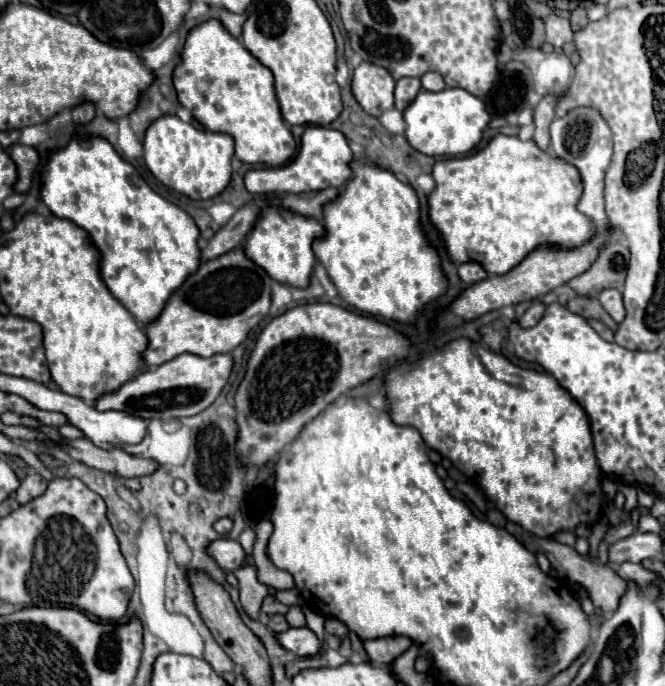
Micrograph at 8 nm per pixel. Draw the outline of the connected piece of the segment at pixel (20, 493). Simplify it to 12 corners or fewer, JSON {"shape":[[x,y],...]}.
{"shape":[[28,474],[16,490],[20,504],[44,494],[48,482]]}

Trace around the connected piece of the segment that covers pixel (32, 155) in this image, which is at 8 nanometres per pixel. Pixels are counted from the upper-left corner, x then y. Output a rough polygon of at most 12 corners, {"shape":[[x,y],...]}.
{"shape":[[14,144],[10,150],[18,166],[16,192],[26,194],[40,164],[32,146]]}

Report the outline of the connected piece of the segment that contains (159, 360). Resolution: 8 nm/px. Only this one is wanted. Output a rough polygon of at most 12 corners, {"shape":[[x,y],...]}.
{"shape":[[244,248],[200,264],[146,326],[146,366],[232,352],[270,312]]}

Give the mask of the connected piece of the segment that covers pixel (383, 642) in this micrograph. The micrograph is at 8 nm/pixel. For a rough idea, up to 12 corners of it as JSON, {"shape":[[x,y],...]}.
{"shape":[[404,636],[364,640],[374,666],[386,666],[412,646]]}

